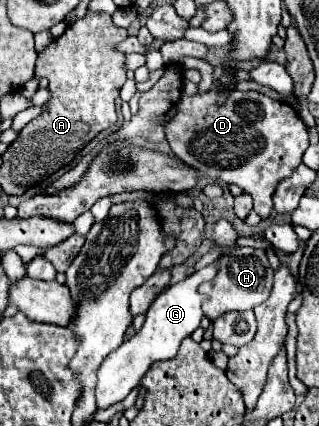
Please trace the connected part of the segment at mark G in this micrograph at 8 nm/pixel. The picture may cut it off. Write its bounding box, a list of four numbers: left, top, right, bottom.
[95,264,215,410]

